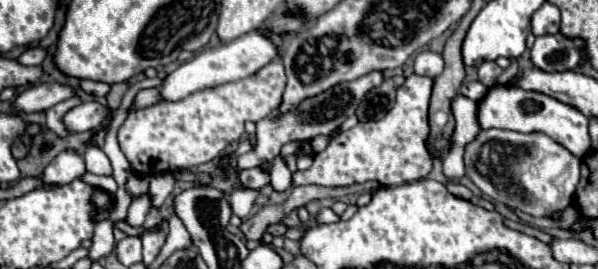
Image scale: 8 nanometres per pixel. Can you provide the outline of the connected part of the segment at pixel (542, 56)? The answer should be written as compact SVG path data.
M558 32L536 38L532 46L532 62L544 72L566 72L580 66L582 54L572 38Z

